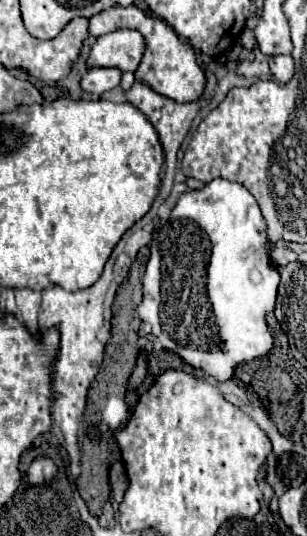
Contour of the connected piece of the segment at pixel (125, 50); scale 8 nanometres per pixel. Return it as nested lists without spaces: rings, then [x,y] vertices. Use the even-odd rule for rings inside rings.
[[[114,30],[96,38],[86,60],[88,68],[118,68],[134,72],[144,54],[144,38],[136,30]]]

